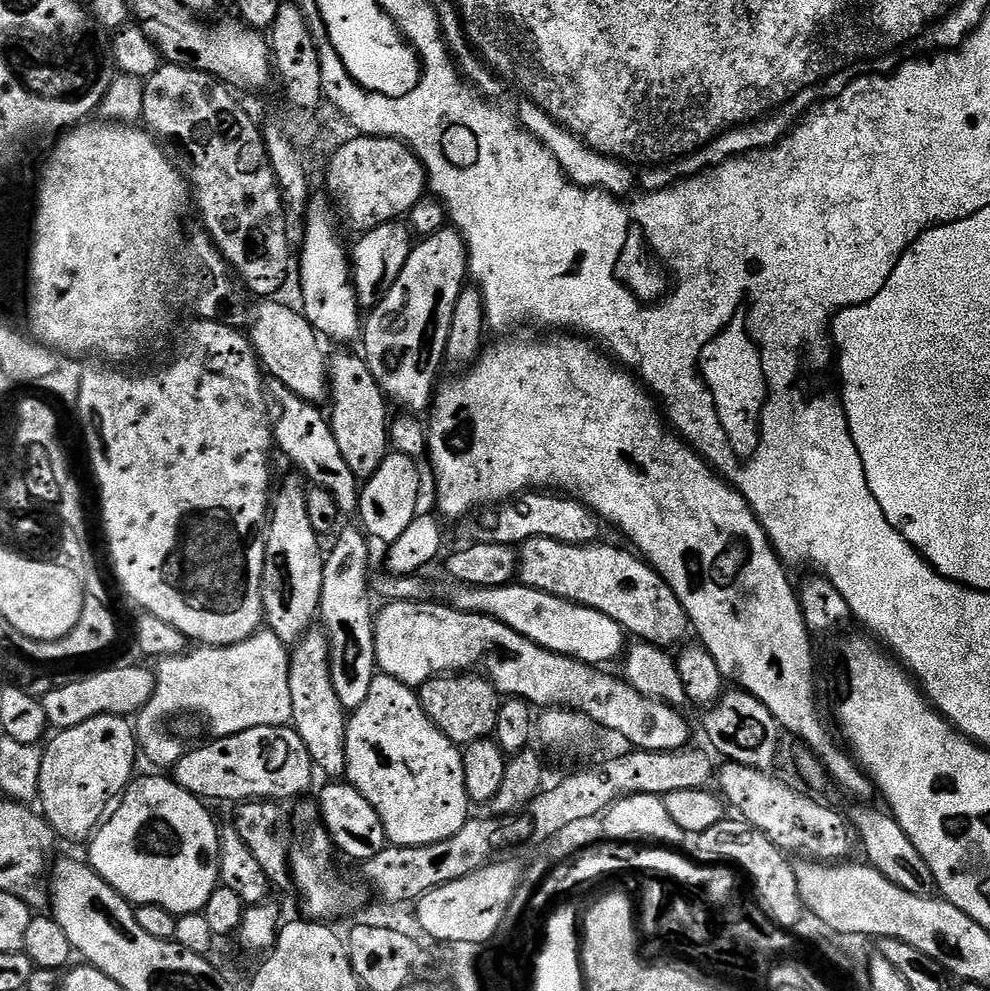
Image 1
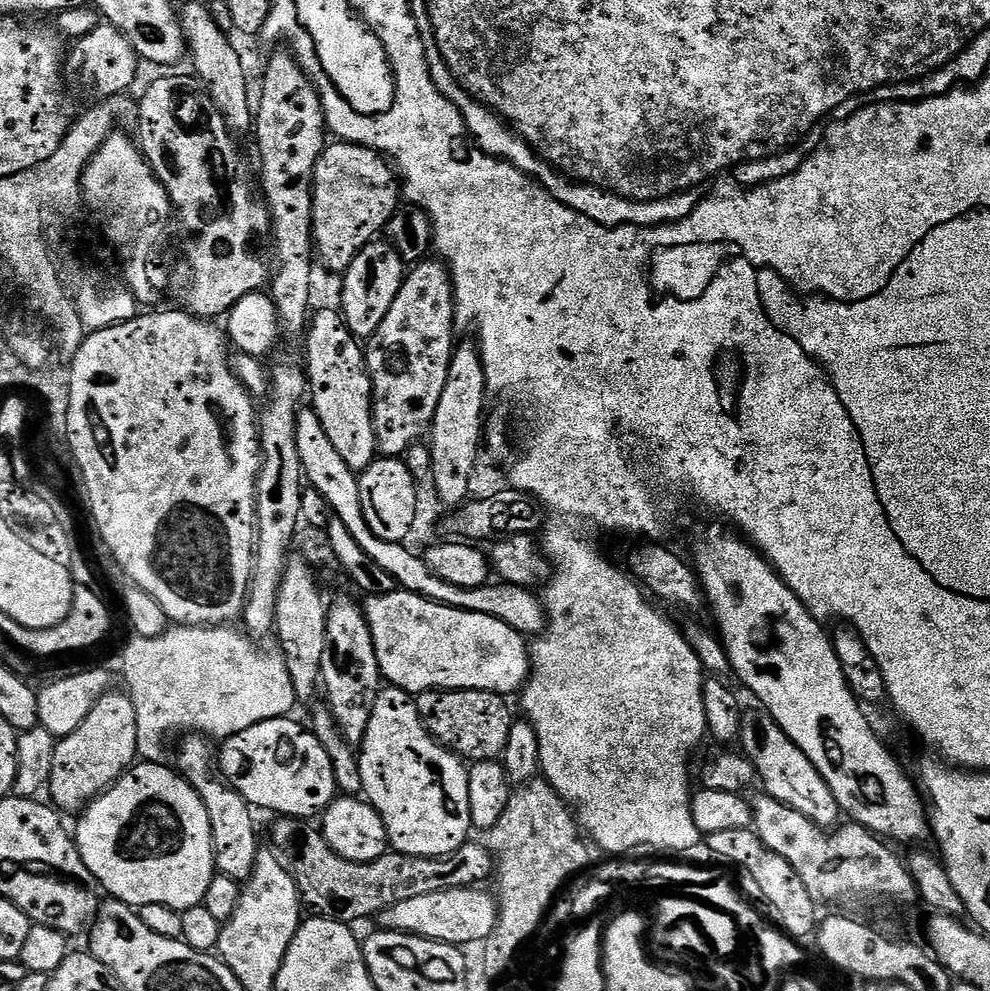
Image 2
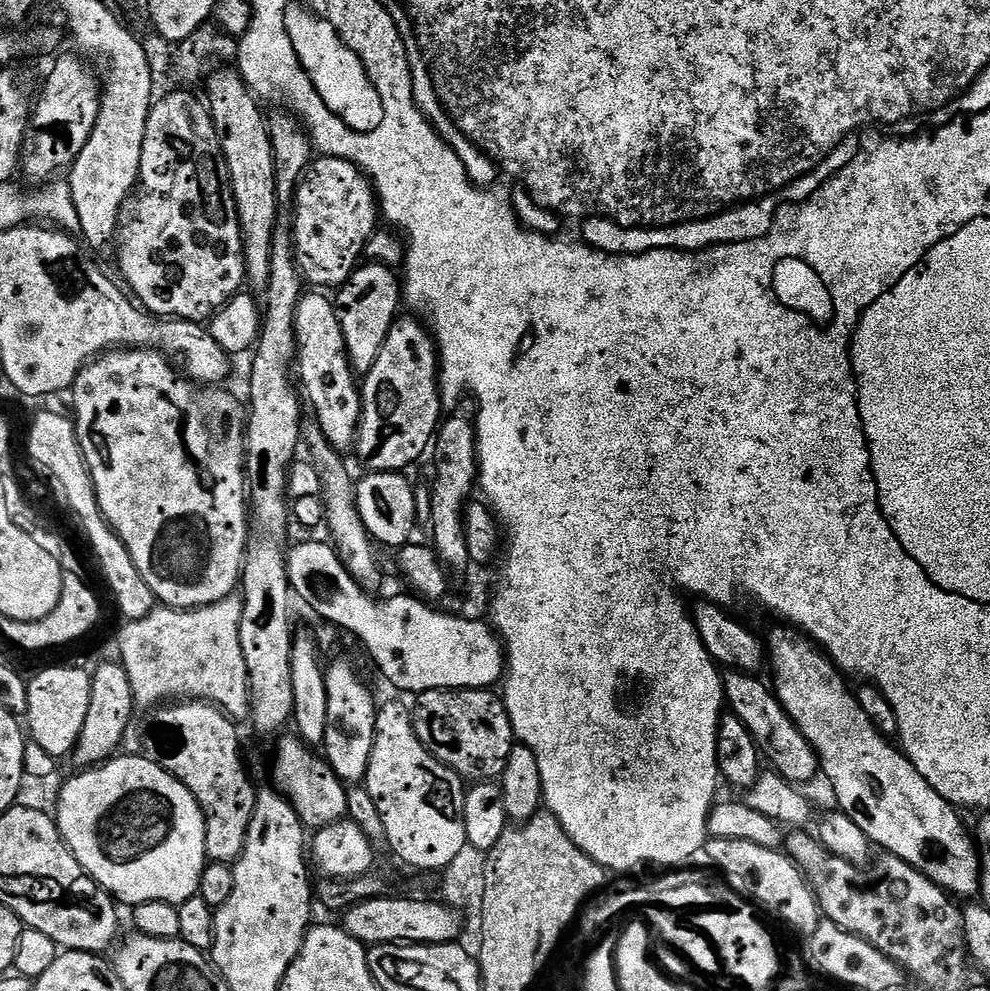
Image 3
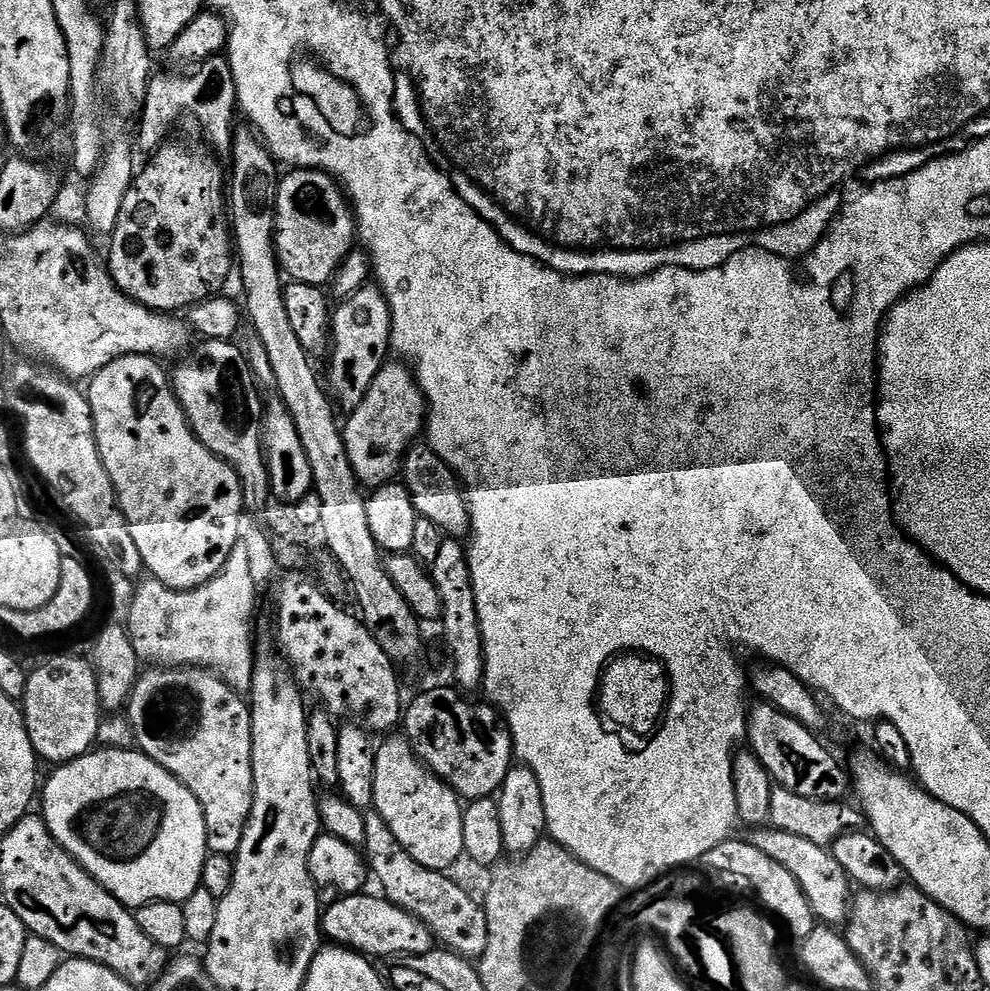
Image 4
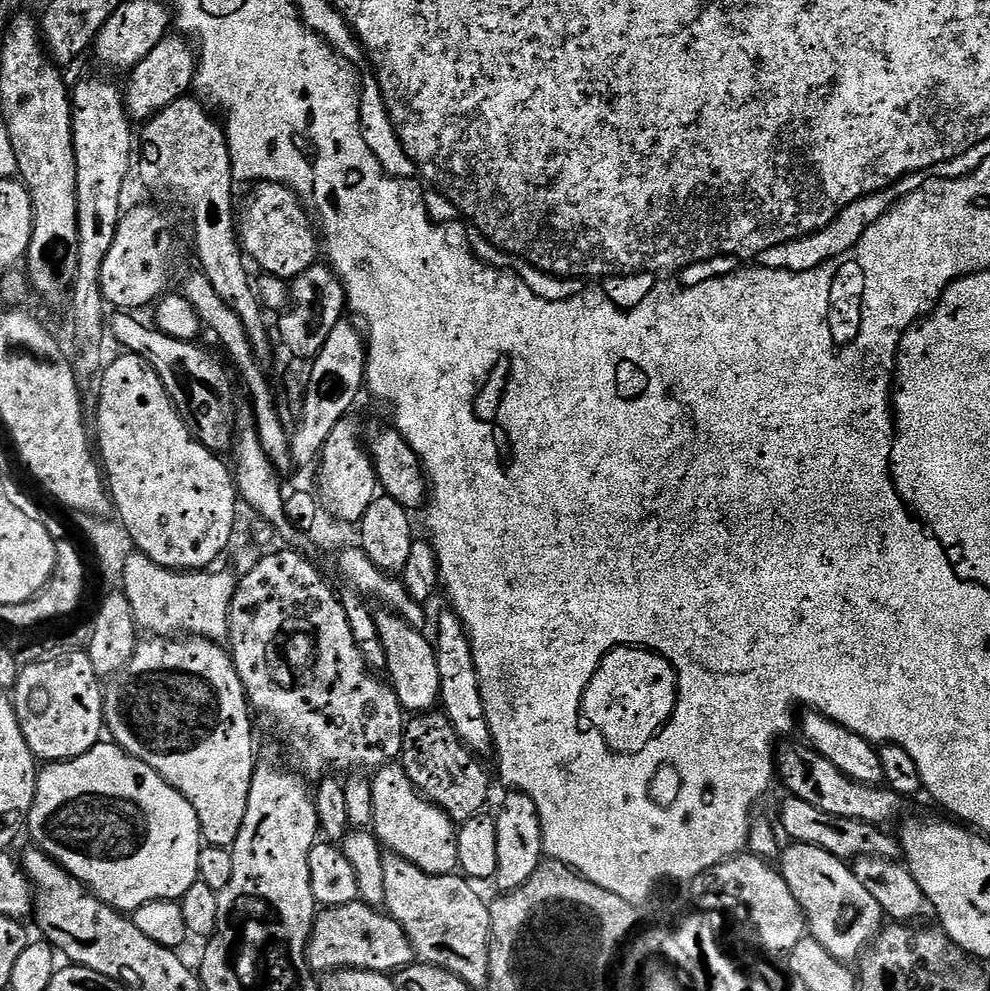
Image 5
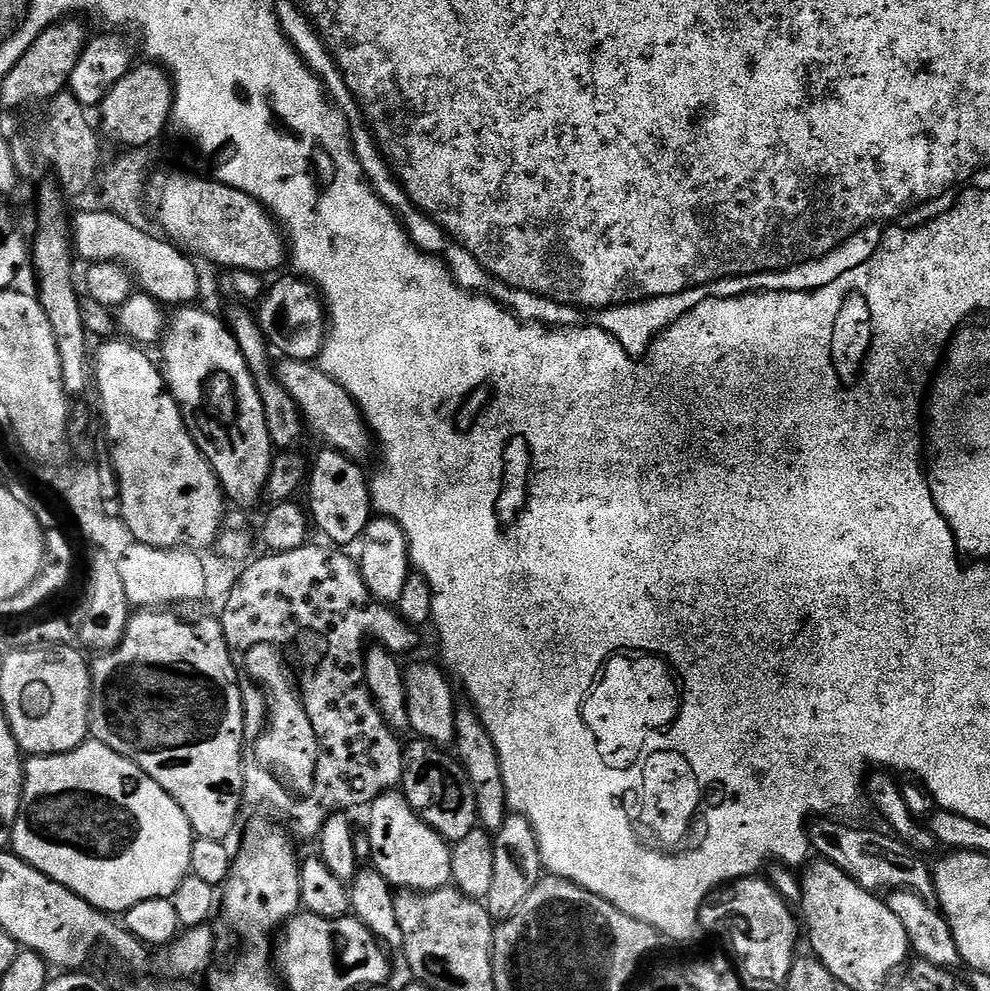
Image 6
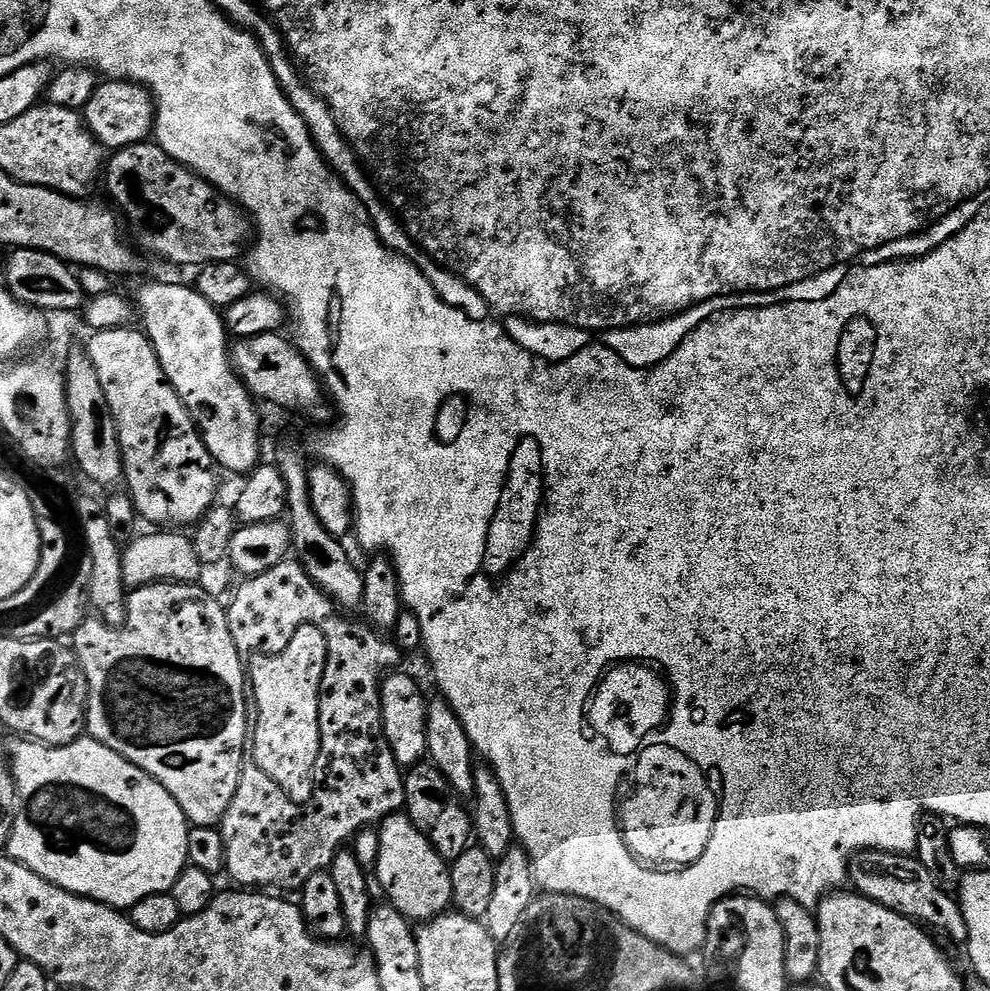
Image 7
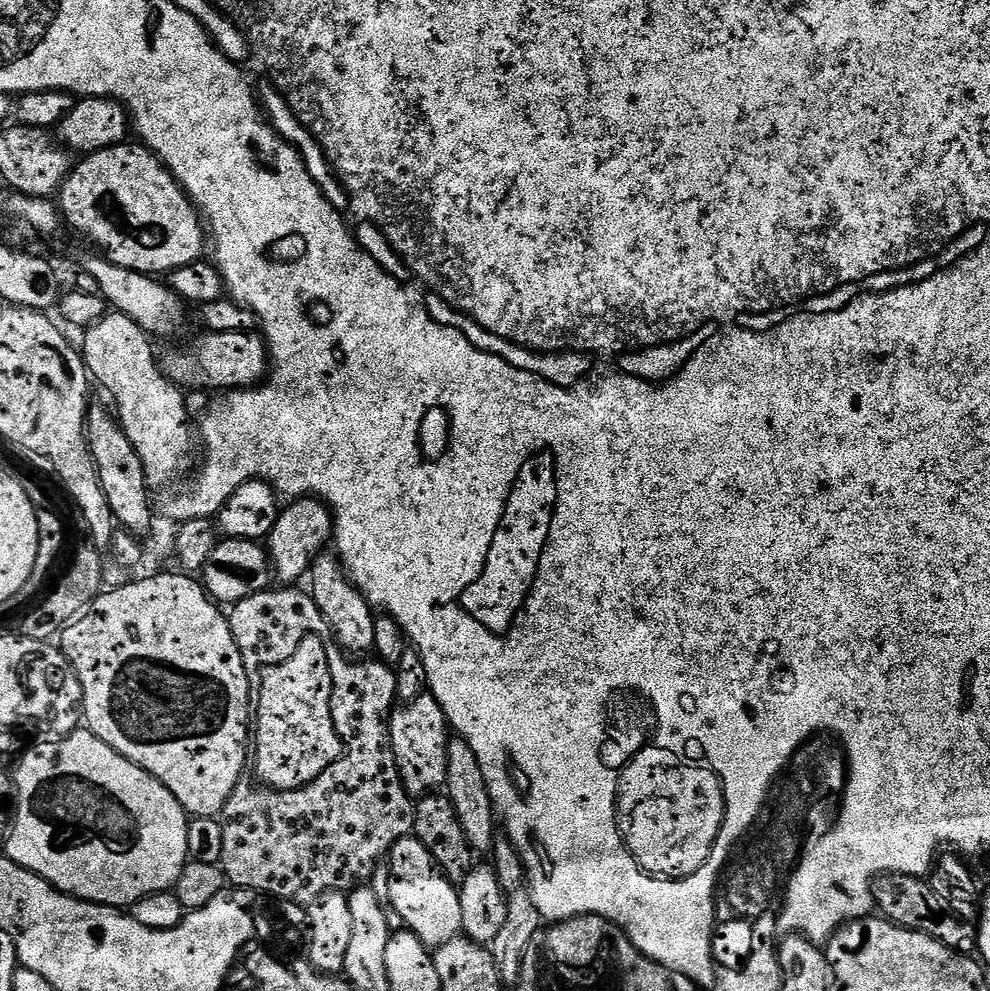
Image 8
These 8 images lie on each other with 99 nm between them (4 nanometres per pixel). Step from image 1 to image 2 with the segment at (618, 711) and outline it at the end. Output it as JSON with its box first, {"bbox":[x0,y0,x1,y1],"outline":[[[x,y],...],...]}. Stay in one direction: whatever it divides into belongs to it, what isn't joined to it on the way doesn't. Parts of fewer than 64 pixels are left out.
{"bbox":[362,590,530,697],"outline":[[[397,590],[388,592],[385,596],[369,596],[362,604],[364,616],[369,622],[370,634],[373,635],[374,650],[377,654],[380,675],[391,687],[401,688],[413,694],[421,692],[435,692],[437,690],[467,690],[469,692],[493,692],[499,696],[511,697],[511,692],[519,693],[528,682],[528,673],[530,671],[530,644],[527,639],[506,622],[494,618],[490,614],[478,614],[477,612],[467,612],[451,608],[445,604],[439,604],[433,600],[427,600],[425,596],[419,596],[413,592]]]}

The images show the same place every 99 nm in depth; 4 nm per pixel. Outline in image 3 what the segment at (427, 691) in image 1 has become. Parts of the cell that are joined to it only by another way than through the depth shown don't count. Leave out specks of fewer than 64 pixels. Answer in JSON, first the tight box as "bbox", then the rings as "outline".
{"bbox":[412,688,514,782],"outline":[[[435,688],[429,692],[421,692],[415,697],[417,708],[414,708],[412,712],[412,725],[414,730],[418,734],[418,738],[422,742],[422,746],[426,746],[426,750],[434,758],[438,758],[448,768],[453,768],[460,779],[465,782],[492,782],[501,776],[506,770],[506,762],[508,761],[508,755],[512,749],[514,743],[514,737],[512,734],[512,723],[508,717],[508,711],[504,705],[503,699],[499,695],[495,696],[495,691],[492,690],[445,690],[443,688]]]}

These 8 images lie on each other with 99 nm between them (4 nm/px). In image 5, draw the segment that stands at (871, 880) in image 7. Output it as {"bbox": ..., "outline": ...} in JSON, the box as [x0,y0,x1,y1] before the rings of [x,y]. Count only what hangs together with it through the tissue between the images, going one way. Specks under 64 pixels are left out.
{"bbox":[780,798,901,862],"outline":[[[795,798],[788,801],[780,808],[780,824],[784,827],[783,835],[789,841],[797,844],[818,846],[830,854],[834,854],[845,862],[855,861],[861,856],[877,856],[886,860],[897,859],[901,855],[900,841],[890,831],[875,824],[867,824],[861,820],[838,818],[834,814],[826,814],[826,810],[818,810],[818,806],[810,806],[810,802],[802,802]]]}

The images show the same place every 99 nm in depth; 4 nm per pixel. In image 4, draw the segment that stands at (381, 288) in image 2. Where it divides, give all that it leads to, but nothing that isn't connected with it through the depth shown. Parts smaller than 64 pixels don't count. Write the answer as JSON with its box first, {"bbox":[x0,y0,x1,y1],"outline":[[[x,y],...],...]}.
{"bbox":[326,286,392,413],"outline":[[[365,286],[358,289],[353,296],[345,296],[339,301],[340,304],[330,316],[330,355],[328,360],[328,384],[326,380],[326,392],[331,403],[337,409],[345,408],[345,413],[352,413],[366,398],[378,370],[385,363],[390,352],[390,341],[392,329],[390,327],[390,317],[388,315],[388,305],[384,299],[383,292],[375,287]]]}

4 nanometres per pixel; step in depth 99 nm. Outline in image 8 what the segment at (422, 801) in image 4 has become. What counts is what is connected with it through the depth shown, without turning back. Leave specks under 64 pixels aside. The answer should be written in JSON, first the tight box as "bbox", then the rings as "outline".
{"bbox":[386,835,462,950],"outline":[[[415,835],[404,836],[394,845],[386,857],[388,864],[388,900],[391,911],[400,915],[407,931],[424,943],[429,950],[435,950],[450,942],[462,932],[462,904],[457,885],[440,870],[440,865],[422,846]]]}

